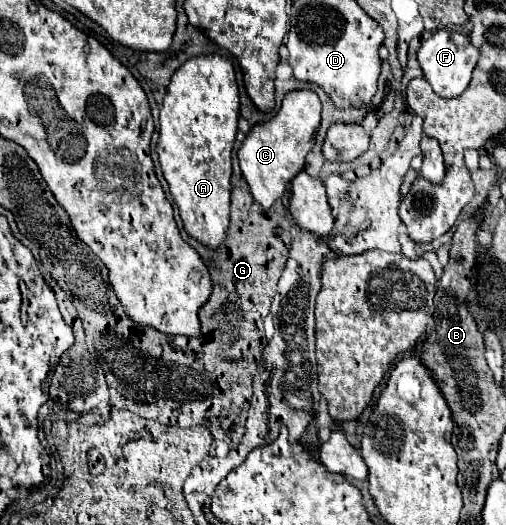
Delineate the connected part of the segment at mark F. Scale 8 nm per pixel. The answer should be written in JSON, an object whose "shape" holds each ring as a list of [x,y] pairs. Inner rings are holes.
{"shape":[[[447,28],[435,32],[429,40],[425,40],[419,48],[419,54],[417,54],[419,64],[423,68],[423,74],[429,80],[429,84],[433,86],[435,94],[439,94],[441,98],[447,98],[447,100],[465,92],[465,88],[471,82],[471,74],[477,66],[479,56],[481,56],[479,48],[475,48],[467,36],[453,32],[453,30],[447,30]]]}

